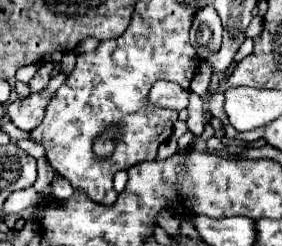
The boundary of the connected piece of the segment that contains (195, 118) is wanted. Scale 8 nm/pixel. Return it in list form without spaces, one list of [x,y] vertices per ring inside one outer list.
[[[190,95],[190,105],[188,105],[188,129],[194,135],[200,135],[204,131],[204,125],[208,123],[208,119],[204,117],[204,103],[198,95]]]

